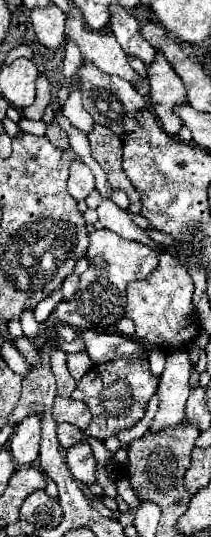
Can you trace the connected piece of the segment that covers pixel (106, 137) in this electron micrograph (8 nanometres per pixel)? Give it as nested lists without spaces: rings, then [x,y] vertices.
[[[95,124],[93,130],[89,132],[89,142],[91,142],[93,158],[107,172],[109,186],[113,190],[127,192],[127,196],[131,200],[129,212],[141,214],[139,194],[135,192],[135,188],[131,186],[131,182],[127,180],[127,176],[123,172],[123,142],[119,138],[115,138],[115,134],[109,128],[99,126],[99,124]]]

